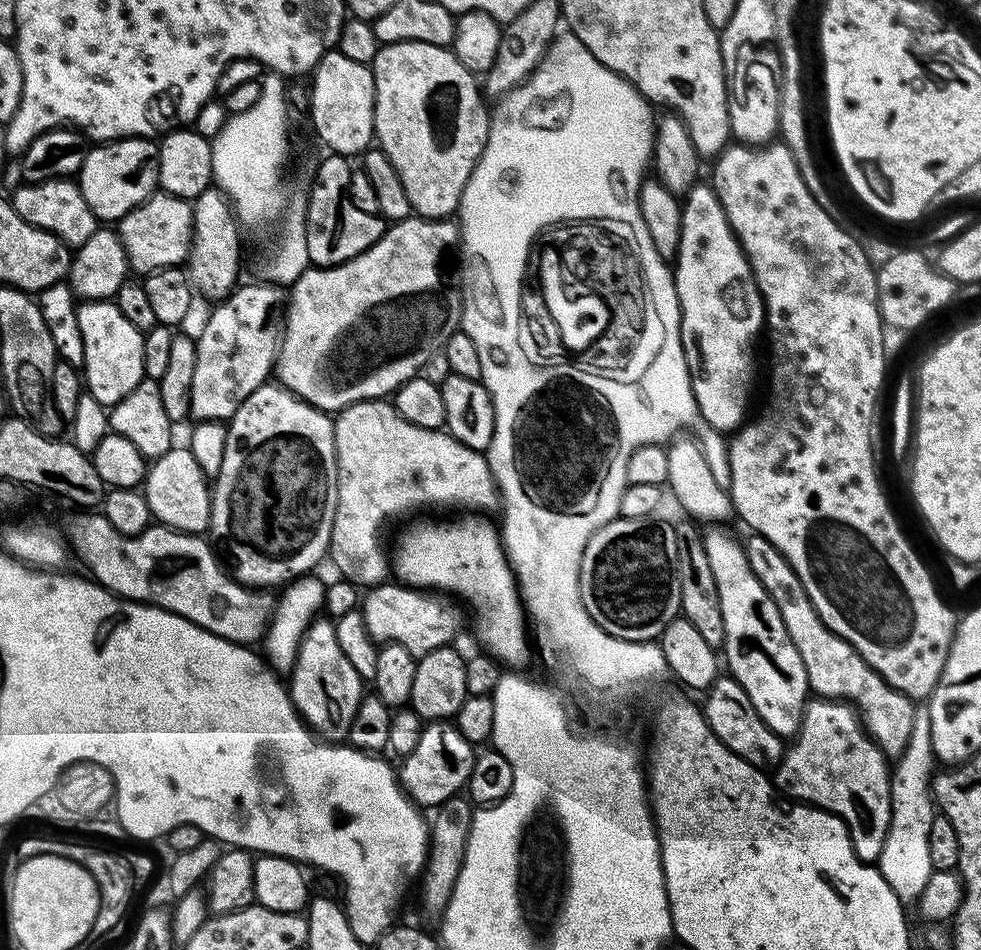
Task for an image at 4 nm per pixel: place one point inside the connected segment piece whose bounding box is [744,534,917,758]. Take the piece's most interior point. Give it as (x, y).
(835, 671)

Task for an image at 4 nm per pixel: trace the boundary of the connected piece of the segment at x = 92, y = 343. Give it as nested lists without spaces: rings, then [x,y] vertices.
[[[93,300],[84,302],[76,309],[78,326],[84,343],[82,380],[87,395],[100,405],[111,406],[122,402],[134,386],[145,379],[144,374],[144,333],[139,332],[114,302]]]

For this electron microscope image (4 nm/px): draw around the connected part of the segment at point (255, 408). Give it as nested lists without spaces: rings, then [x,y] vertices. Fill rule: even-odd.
[[[265,382],[260,388],[253,391],[252,394],[238,407],[237,412],[232,416],[232,419],[227,421],[228,433],[226,434],[226,454],[222,457],[222,470],[214,477],[214,487],[211,489],[210,495],[212,497],[212,513],[210,514],[210,522],[208,527],[210,529],[210,540],[214,545],[215,551],[222,557],[223,563],[226,565],[227,571],[230,573],[233,580],[240,584],[246,584],[249,588],[257,590],[272,590],[275,589],[275,584],[279,586],[287,585],[289,582],[303,577],[305,574],[311,573],[312,567],[319,562],[320,559],[329,555],[329,548],[331,546],[331,527],[334,526],[335,506],[338,502],[338,482],[336,481],[336,454],[335,454],[335,426],[333,424],[333,417],[329,413],[318,410],[314,406],[310,406],[306,401],[298,399],[293,392],[289,392],[287,388],[281,386],[276,382]]]

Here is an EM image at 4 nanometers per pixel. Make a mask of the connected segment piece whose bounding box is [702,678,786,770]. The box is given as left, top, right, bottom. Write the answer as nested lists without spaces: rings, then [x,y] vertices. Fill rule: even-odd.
[[[717,678],[711,688],[707,689],[704,698],[702,711],[716,737],[731,752],[738,754],[738,758],[750,762],[754,767],[761,770],[775,769],[780,759],[784,757],[785,741],[776,736],[774,730],[770,730],[770,726],[762,722],[762,718],[758,718],[758,710],[754,710],[754,702],[750,702],[746,690],[742,690],[742,686],[738,686],[738,682],[734,679]]]

